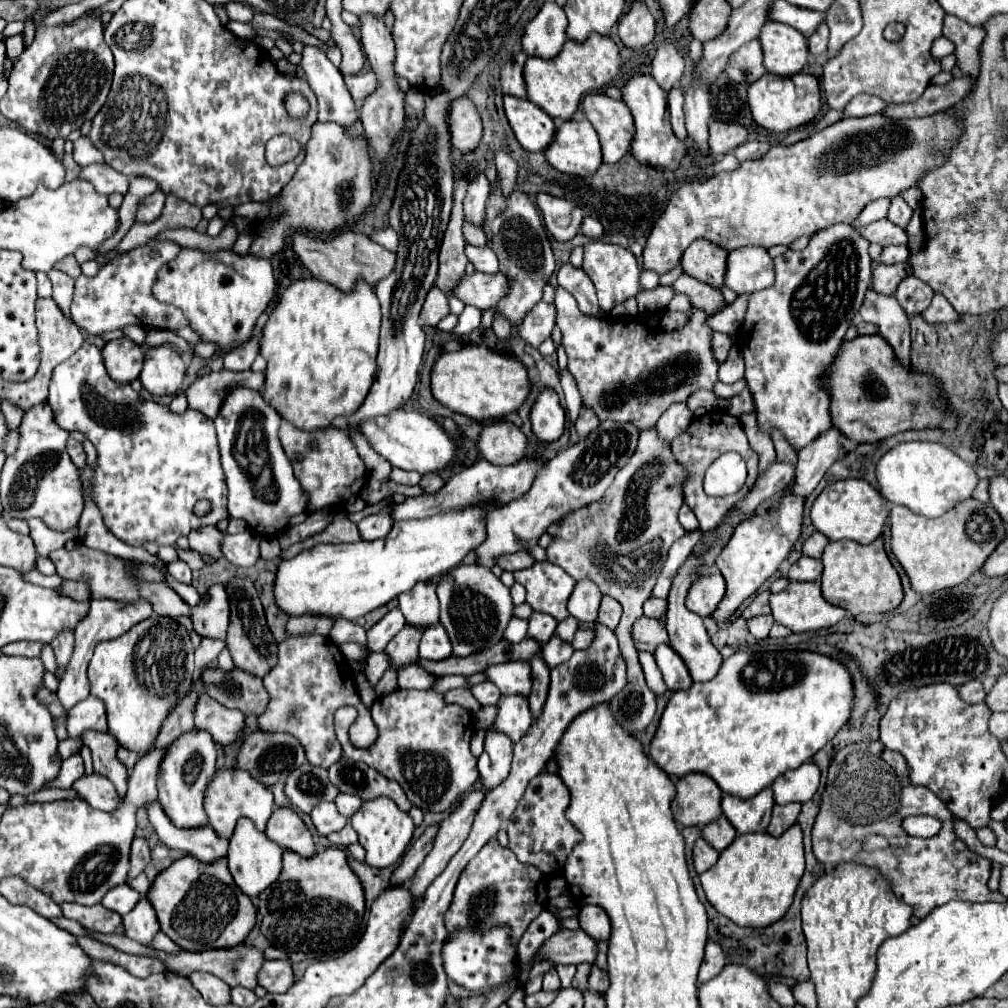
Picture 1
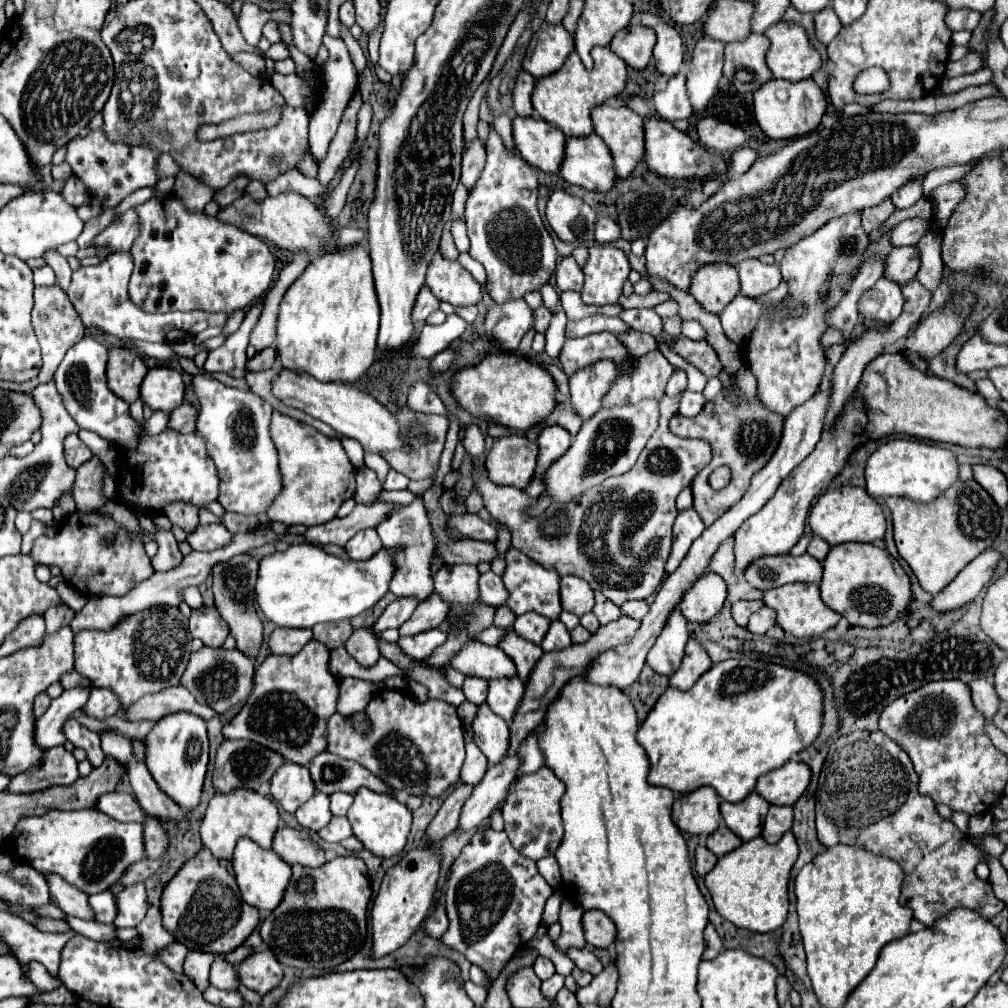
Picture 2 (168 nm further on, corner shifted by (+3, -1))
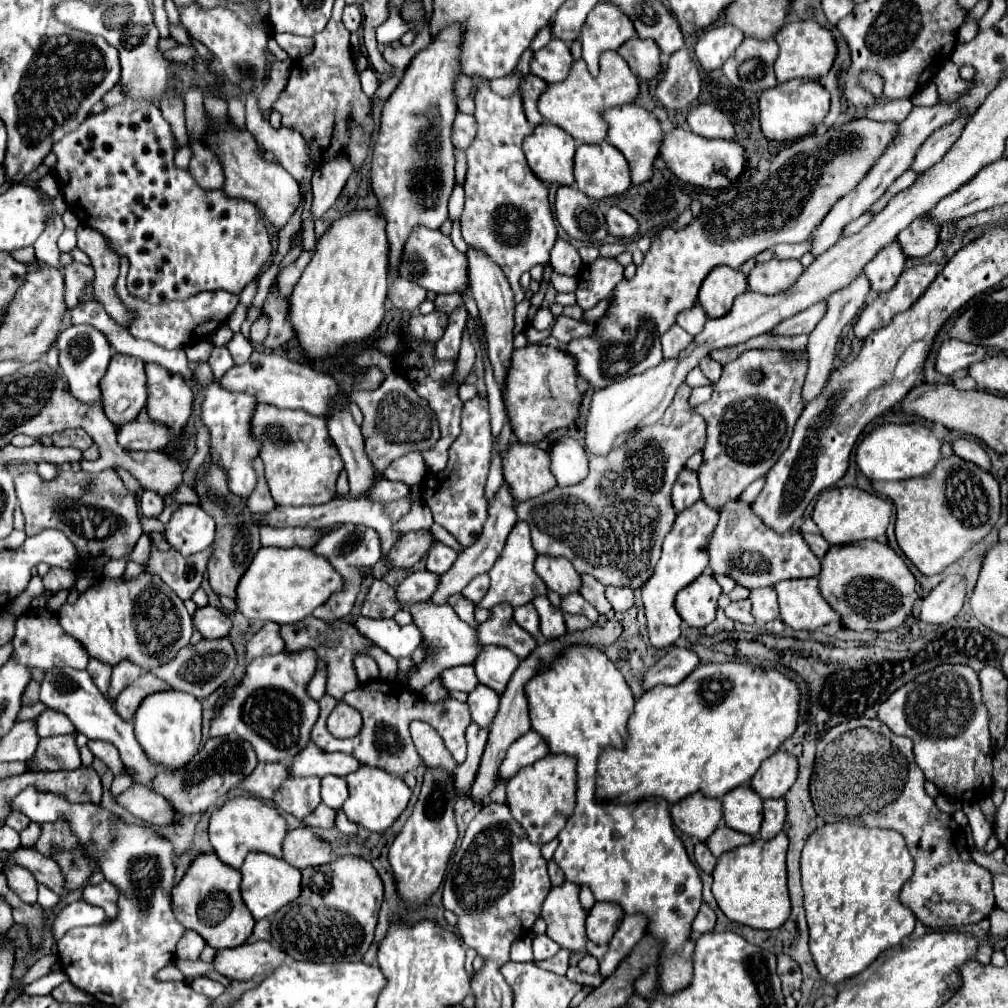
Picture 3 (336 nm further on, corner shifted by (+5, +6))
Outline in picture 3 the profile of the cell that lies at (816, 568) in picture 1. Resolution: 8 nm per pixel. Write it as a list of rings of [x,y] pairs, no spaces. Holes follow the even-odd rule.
[[[742,499],[728,501],[720,511],[720,521],[708,543],[708,567],[714,575],[728,575],[746,589],[772,587],[784,579],[802,579],[820,575],[820,561],[806,545],[798,529],[776,533],[768,529]]]

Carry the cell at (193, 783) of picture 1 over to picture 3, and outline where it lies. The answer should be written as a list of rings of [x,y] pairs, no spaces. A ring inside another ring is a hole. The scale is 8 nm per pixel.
[[[168,689],[148,695],[136,715],[134,715],[134,731],[136,739],[142,745],[144,753],[166,765],[168,769],[178,769],[178,765],[188,763],[200,749],[200,727],[202,727],[202,705],[196,697],[184,691]]]

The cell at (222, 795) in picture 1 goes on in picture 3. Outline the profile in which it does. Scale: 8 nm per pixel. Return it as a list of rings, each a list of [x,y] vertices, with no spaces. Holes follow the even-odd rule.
[[[236,797],[226,805],[214,809],[210,817],[210,843],[220,861],[232,869],[240,869],[246,855],[252,851],[262,851],[280,859],[286,831],[288,827],[284,817],[280,817],[274,807],[262,803],[256,797]]]

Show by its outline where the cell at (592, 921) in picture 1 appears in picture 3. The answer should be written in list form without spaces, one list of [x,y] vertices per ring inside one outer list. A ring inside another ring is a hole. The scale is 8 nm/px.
[[[596,903],[590,911],[588,911],[588,919],[586,919],[586,935],[590,941],[604,945],[610,943],[614,931],[618,929],[620,921],[624,919],[624,911],[620,905],[616,903]]]

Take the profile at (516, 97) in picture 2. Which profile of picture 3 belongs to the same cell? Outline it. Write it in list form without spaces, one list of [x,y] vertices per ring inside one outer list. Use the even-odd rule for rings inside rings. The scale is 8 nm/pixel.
[[[536,75],[526,77],[524,85],[522,85],[522,89],[524,89],[524,111],[526,111],[530,125],[534,125],[534,127],[544,123],[544,117],[538,111],[538,99],[546,91],[546,87],[548,87],[548,83]]]

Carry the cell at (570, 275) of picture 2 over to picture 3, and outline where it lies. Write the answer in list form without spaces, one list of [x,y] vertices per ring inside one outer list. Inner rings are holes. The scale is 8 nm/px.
[[[556,239],[552,253],[550,253],[550,263],[554,271],[570,275],[570,277],[576,277],[582,269],[582,259],[578,255],[578,249],[566,239]]]

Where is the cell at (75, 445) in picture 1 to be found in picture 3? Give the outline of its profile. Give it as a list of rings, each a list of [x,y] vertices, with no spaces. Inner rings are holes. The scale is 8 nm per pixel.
[[[66,429],[60,433],[52,435],[52,441],[60,447],[68,445],[68,447],[78,447],[78,449],[88,449],[94,441],[88,433],[84,433],[84,429]]]

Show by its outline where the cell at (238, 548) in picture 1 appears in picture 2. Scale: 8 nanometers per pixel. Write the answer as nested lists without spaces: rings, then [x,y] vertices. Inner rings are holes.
[[[200,524],[190,536],[188,536],[188,542],[194,550],[206,550],[206,552],[212,552],[212,550],[218,550],[218,548],[224,548],[232,542],[232,532],[226,530],[224,524]]]

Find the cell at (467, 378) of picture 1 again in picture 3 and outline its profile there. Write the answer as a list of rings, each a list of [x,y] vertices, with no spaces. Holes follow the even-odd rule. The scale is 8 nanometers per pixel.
[[[526,345],[512,355],[512,369],[508,369],[506,413],[516,437],[522,443],[538,443],[558,429],[576,425],[582,403],[582,391],[576,387],[578,371],[576,357],[548,345]]]

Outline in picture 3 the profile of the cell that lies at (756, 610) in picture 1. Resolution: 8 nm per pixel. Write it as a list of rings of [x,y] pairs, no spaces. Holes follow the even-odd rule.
[[[744,599],[744,601],[734,601],[730,603],[726,609],[724,609],[726,617],[732,619],[732,621],[738,621],[738,623],[754,623],[754,617],[750,613],[750,601]]]

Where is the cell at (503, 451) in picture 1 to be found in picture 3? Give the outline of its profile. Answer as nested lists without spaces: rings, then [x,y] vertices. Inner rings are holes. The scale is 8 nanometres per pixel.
[[[516,443],[512,445],[512,449],[506,449],[504,451],[504,477],[508,477],[508,485],[512,485],[512,495],[518,501],[540,497],[540,493],[548,493],[550,489],[558,485],[556,477],[550,471],[550,457],[538,445]]]

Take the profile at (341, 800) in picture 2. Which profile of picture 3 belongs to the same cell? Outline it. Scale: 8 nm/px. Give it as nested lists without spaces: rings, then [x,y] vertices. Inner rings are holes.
[[[328,775],[322,779],[322,803],[324,805],[332,809],[340,809],[346,799],[348,799],[346,779],[340,779],[336,775]]]

